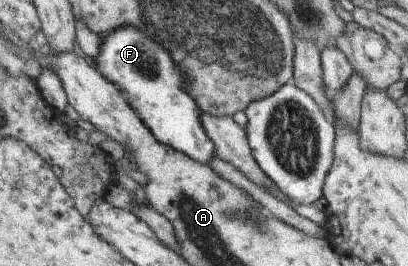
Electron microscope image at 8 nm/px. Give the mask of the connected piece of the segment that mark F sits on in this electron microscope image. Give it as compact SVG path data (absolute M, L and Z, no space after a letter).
M121 25L99 36L98 51L92 58L93 66L120 92L153 138L198 163L210 166L215 146L202 127L200 108L184 91L186 80L170 52L133 25Z

